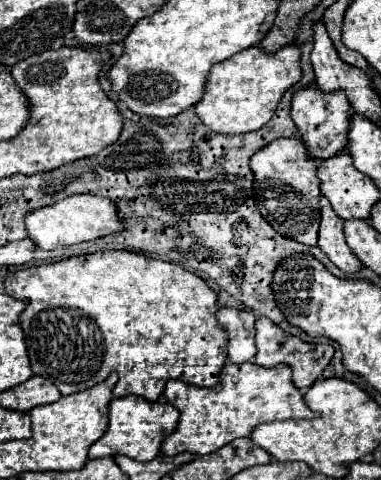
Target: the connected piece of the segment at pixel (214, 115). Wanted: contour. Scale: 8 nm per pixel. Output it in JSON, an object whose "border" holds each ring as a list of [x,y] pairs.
{"border":[[[286,45],[276,53],[250,47],[236,53],[232,59],[214,65],[204,97],[194,105],[196,115],[216,133],[258,131],[272,119],[284,91],[302,79],[300,55],[302,53],[296,45]]]}

